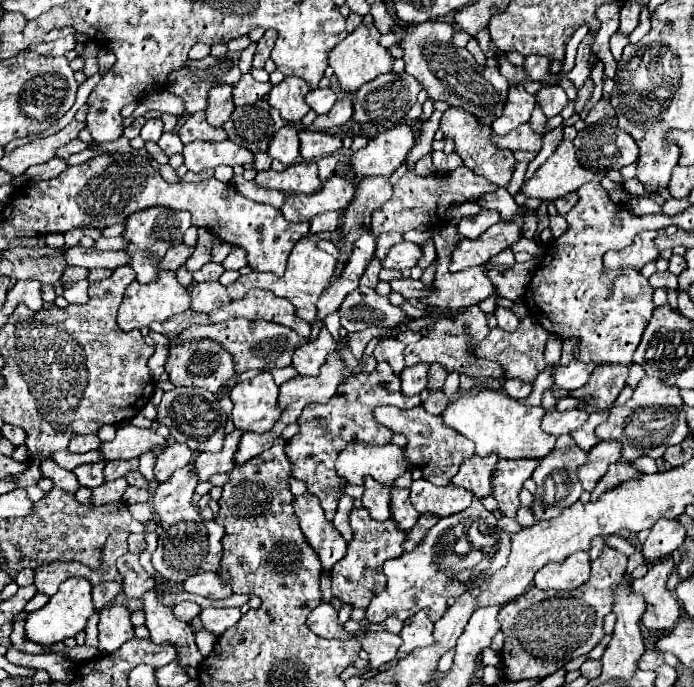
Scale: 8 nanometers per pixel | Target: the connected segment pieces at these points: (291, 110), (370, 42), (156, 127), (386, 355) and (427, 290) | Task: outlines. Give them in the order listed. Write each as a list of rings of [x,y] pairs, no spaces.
[[[286,77],[282,83],[270,89],[270,93],[266,95],[266,101],[270,103],[270,107],[280,111],[284,121],[298,123],[310,111],[310,107],[306,107],[306,101],[304,101],[308,91],[310,87],[306,85],[304,79]]]
[[[364,25],[356,27],[342,43],[338,43],[330,55],[328,55],[328,65],[334,69],[334,75],[338,77],[340,89],[346,93],[354,93],[358,91],[358,87],[362,87],[364,83],[376,79],[382,73],[390,73],[392,71],[392,57],[388,55],[388,51],[380,45],[380,33],[376,27],[368,29]]]
[[[150,119],[150,121],[146,121],[146,125],[142,127],[142,131],[140,131],[140,137],[144,139],[144,141],[158,141],[160,139],[160,135],[162,135],[162,121],[160,119]]]
[[[382,339],[374,349],[374,357],[378,361],[390,363],[394,375],[400,375],[404,371],[404,347],[406,345],[398,339]]]
[[[412,277],[392,281],[390,287],[392,287],[392,291],[400,293],[404,299],[422,299],[434,291],[434,285],[424,285],[422,281],[416,281]]]

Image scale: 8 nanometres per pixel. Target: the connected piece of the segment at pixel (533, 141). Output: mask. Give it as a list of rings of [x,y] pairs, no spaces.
[[[530,125],[528,129],[514,129],[510,131],[510,135],[490,135],[490,141],[496,143],[496,147],[500,149],[510,149],[512,153],[514,151],[534,151],[538,153],[540,147],[542,147],[542,137],[536,135]]]

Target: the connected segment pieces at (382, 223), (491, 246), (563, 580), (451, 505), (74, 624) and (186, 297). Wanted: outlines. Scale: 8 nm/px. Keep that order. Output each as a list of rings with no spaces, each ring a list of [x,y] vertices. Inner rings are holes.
[[[460,165],[454,171],[448,173],[432,173],[426,177],[416,175],[414,171],[408,171],[396,185],[394,185],[394,195],[372,215],[372,227],[370,231],[374,235],[388,233],[388,231],[398,231],[406,233],[410,229],[416,229],[420,225],[428,225],[430,229],[442,227],[446,221],[446,209],[450,205],[458,203],[468,203],[468,201],[480,201],[482,195],[496,191],[498,187],[490,183],[484,177],[474,175],[468,167]]]
[[[500,221],[484,231],[478,239],[460,239],[450,257],[450,271],[456,273],[474,265],[484,265],[490,257],[498,255],[520,237],[522,227],[518,223]]]
[[[574,553],[562,563],[548,563],[542,567],[536,577],[534,585],[538,589],[556,589],[556,591],[572,591],[590,579],[590,555],[588,553]]]
[[[420,479],[412,483],[410,499],[416,511],[432,513],[442,519],[464,511],[472,503],[472,493],[454,485],[436,487],[430,481]]]
[[[72,577],[72,579],[66,579],[58,593],[54,597],[50,597],[50,601],[38,609],[38,611],[32,611],[28,613],[28,619],[26,619],[26,639],[28,641],[34,641],[38,645],[54,645],[54,643],[60,643],[68,637],[74,637],[76,633],[84,631],[90,615],[94,613],[94,605],[92,605],[92,585],[86,583],[86,579],[82,577]]]
[[[164,271],[154,283],[138,283],[132,281],[130,287],[124,293],[124,301],[118,309],[118,325],[122,331],[132,331],[132,329],[140,329],[146,327],[154,321],[166,321],[174,315],[184,313],[190,307],[190,293],[184,285],[178,283],[176,273],[174,271]]]

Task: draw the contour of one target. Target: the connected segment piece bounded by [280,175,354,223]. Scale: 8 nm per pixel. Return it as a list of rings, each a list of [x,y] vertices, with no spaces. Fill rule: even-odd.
[[[334,175],[330,177],[320,191],[310,195],[288,195],[284,205],[280,207],[286,221],[304,223],[314,215],[324,211],[342,211],[350,205],[354,197],[354,185],[346,179]]]

